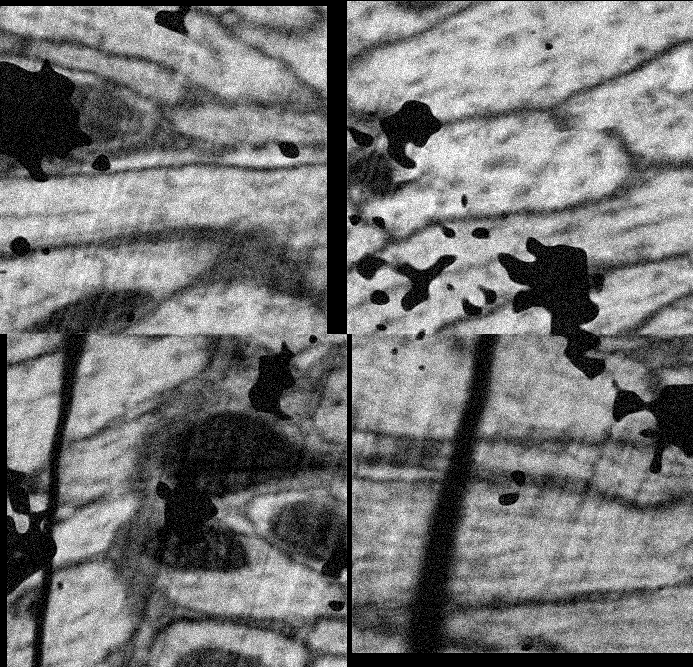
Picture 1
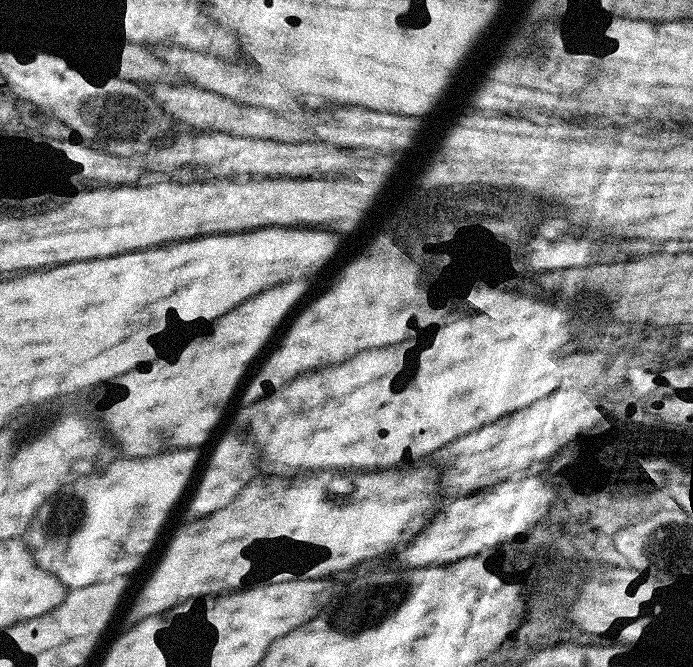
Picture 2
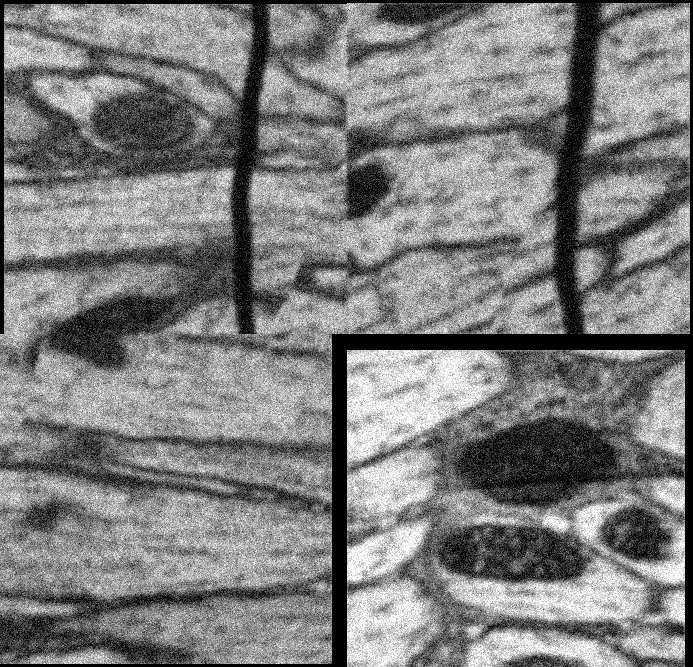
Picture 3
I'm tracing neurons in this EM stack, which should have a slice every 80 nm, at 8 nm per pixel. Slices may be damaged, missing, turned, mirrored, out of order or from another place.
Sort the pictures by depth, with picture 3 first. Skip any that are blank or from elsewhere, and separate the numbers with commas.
3, 1, 2

